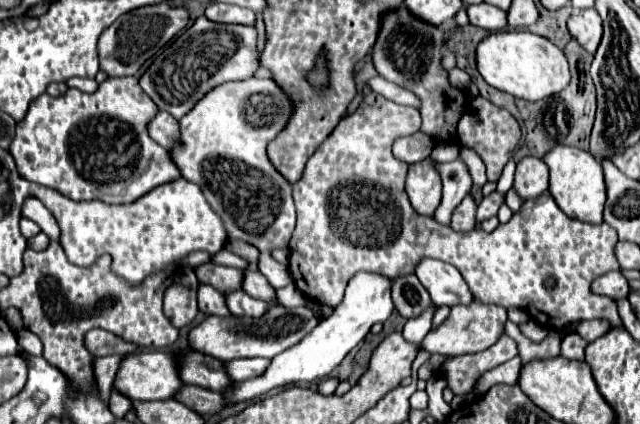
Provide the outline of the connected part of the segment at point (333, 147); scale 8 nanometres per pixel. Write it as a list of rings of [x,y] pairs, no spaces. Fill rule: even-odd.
[[[369,92],[355,112],[347,114],[333,134],[317,148],[309,158],[303,178],[293,186],[293,200],[297,208],[297,226],[289,244],[289,274],[295,288],[311,302],[321,302],[335,308],[347,282],[357,272],[375,272],[389,280],[411,274],[421,262],[421,258],[437,258],[453,264],[465,278],[475,300],[483,304],[495,304],[503,308],[517,306],[529,310],[529,316],[545,330],[563,330],[575,320],[609,320],[611,328],[619,328],[621,318],[613,300],[597,296],[589,290],[589,284],[609,272],[619,270],[613,246],[617,244],[617,232],[607,224],[587,224],[565,216],[553,202],[551,194],[545,192],[539,198],[525,200],[521,210],[513,214],[507,224],[499,224],[495,232],[487,234],[481,228],[469,232],[455,232],[449,226],[441,226],[431,216],[421,216],[409,204],[405,194],[405,162],[397,162],[391,154],[391,142],[399,136],[409,136],[421,128],[419,110],[395,104],[381,94]],[[549,276],[557,278],[557,288],[547,290],[545,280]]]

